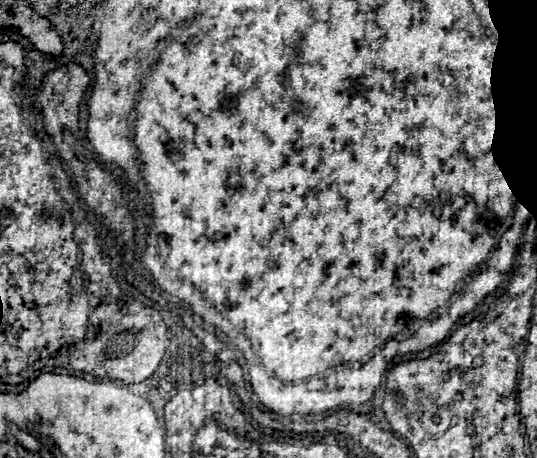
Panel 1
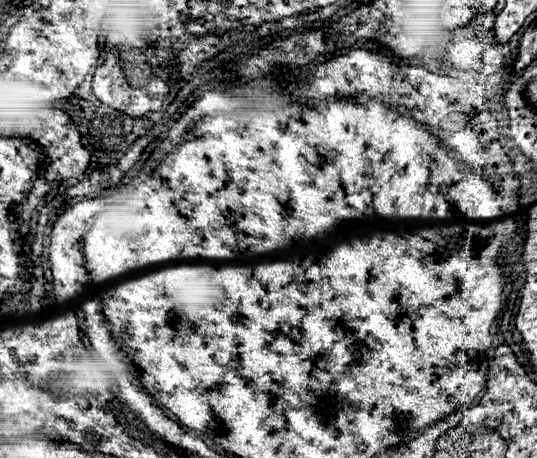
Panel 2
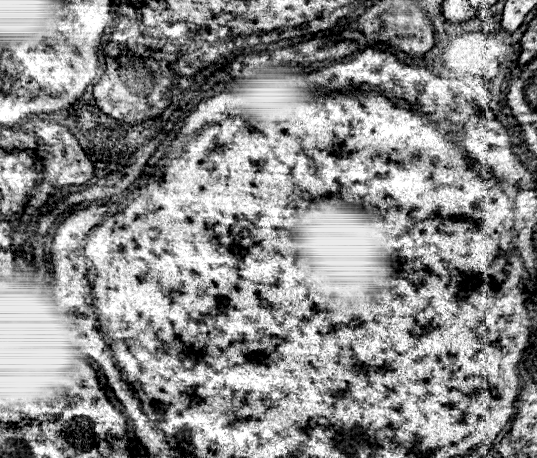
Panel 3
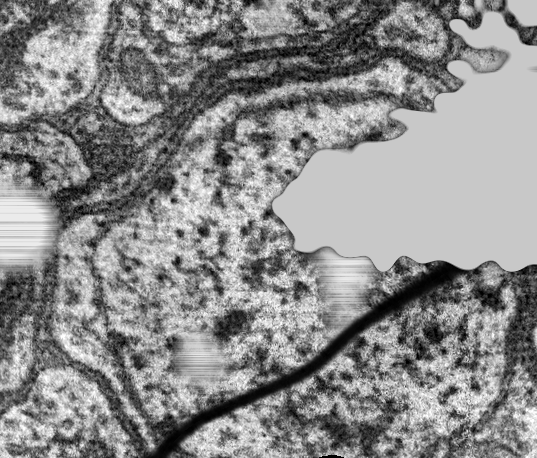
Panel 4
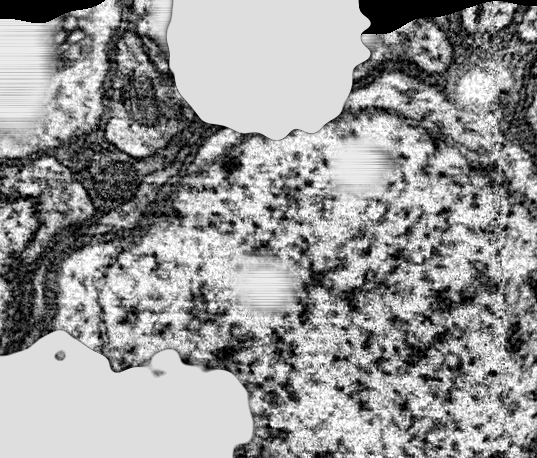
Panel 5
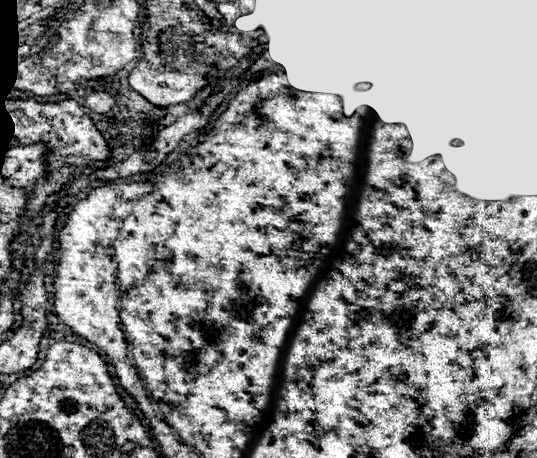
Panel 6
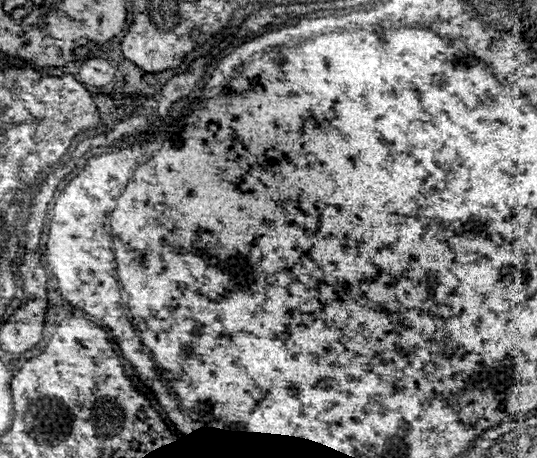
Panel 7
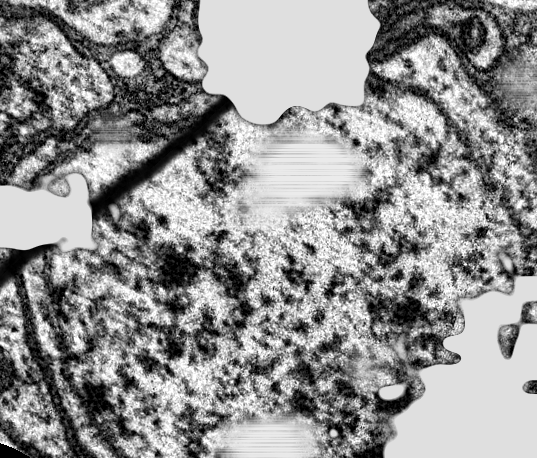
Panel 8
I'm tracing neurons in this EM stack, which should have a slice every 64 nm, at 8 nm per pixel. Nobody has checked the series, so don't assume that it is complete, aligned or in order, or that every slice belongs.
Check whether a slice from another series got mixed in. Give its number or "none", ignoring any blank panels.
none

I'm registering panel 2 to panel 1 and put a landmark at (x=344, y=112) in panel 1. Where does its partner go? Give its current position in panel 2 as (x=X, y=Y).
(x=335, y=277)

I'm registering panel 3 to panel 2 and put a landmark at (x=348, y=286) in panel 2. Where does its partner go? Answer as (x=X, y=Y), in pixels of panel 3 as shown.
(x=369, y=329)

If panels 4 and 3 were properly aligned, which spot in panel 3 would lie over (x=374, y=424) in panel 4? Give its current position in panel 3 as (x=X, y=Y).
(x=387, y=441)

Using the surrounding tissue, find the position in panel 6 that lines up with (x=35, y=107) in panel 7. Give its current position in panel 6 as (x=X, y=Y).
(x=35, y=133)

